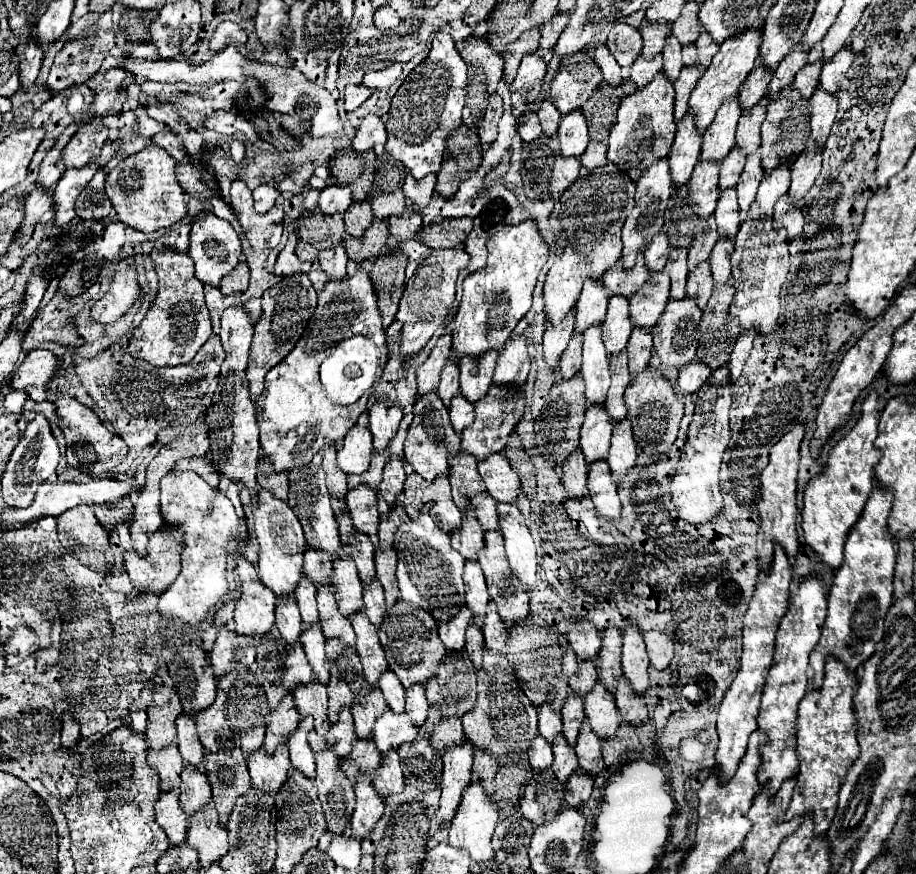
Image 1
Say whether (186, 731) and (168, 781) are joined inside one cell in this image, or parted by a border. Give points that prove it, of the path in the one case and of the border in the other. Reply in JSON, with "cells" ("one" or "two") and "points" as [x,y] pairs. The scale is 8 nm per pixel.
{"cells":"two","points":[[175,742],[177,748],[180,750],[180,755],[182,756],[182,759],[184,760],[185,764]]}

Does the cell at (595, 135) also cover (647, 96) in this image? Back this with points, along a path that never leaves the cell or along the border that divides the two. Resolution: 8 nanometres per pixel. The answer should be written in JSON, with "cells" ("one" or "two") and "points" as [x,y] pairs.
{"cells":"two","points":[[607,143],[610,131],[615,125],[617,110],[622,99],[633,95],[637,89]]}

